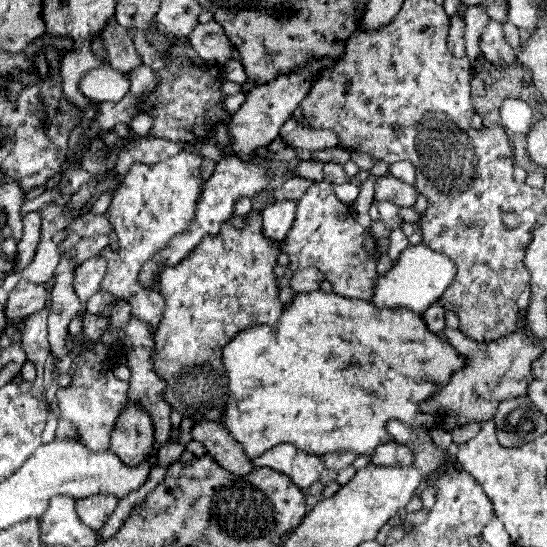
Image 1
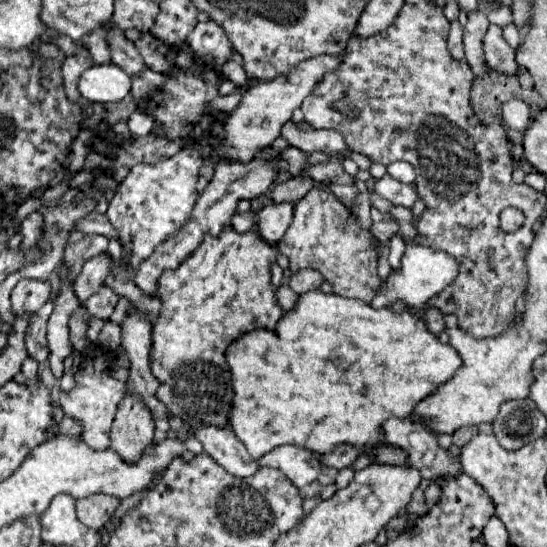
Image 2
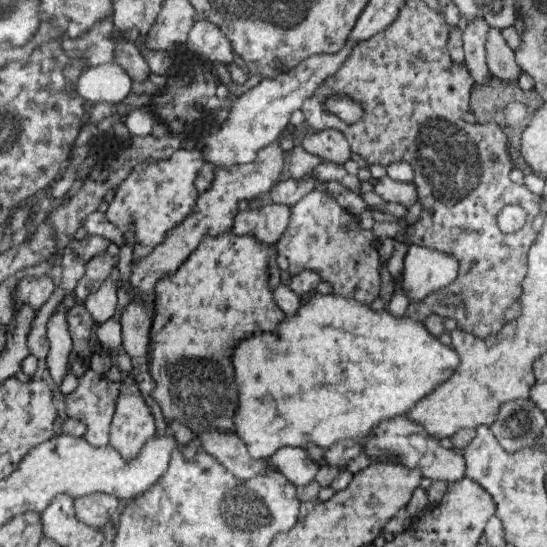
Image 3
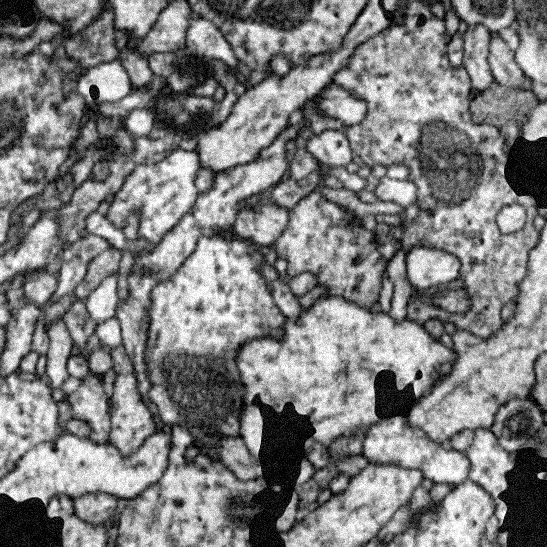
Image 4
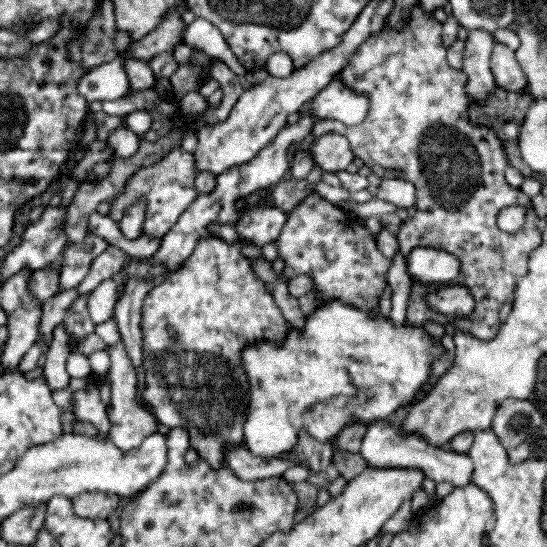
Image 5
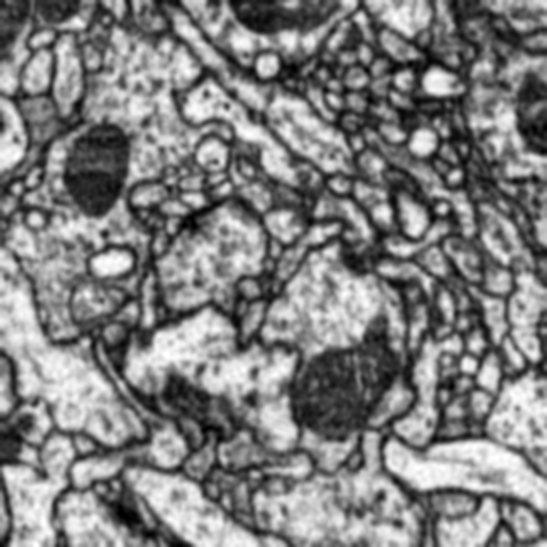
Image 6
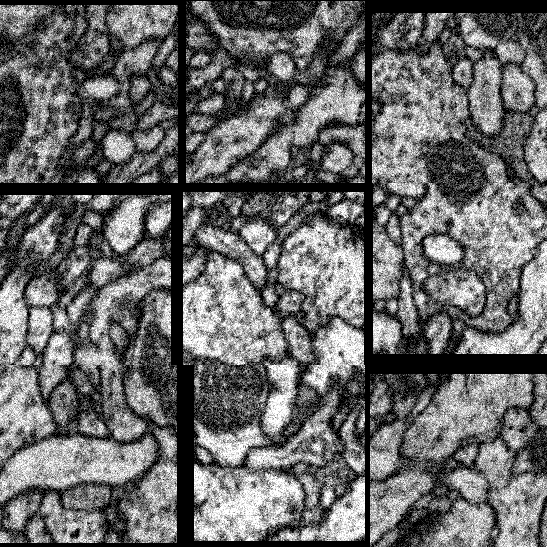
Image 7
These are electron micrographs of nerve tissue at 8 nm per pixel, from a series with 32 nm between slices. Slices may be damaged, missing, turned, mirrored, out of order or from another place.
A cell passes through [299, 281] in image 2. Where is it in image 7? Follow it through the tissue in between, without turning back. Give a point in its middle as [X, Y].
[290, 303]

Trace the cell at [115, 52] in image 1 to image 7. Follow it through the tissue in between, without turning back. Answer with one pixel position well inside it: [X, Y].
[140, 87]

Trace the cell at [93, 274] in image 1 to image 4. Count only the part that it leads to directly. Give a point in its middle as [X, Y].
[106, 264]

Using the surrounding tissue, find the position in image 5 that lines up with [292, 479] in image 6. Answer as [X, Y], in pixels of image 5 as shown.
[254, 479]

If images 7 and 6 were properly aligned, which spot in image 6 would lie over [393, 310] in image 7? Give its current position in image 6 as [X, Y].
[161, 322]

